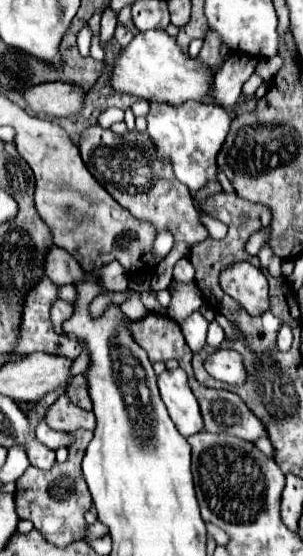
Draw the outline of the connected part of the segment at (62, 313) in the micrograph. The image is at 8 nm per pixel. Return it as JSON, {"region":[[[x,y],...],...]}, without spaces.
{"region":[[[55,300],[53,308],[51,308],[51,320],[53,320],[53,326],[55,326],[57,332],[63,332],[63,322],[67,318],[71,318],[73,312],[75,312],[73,304],[69,304],[65,300]]]}

